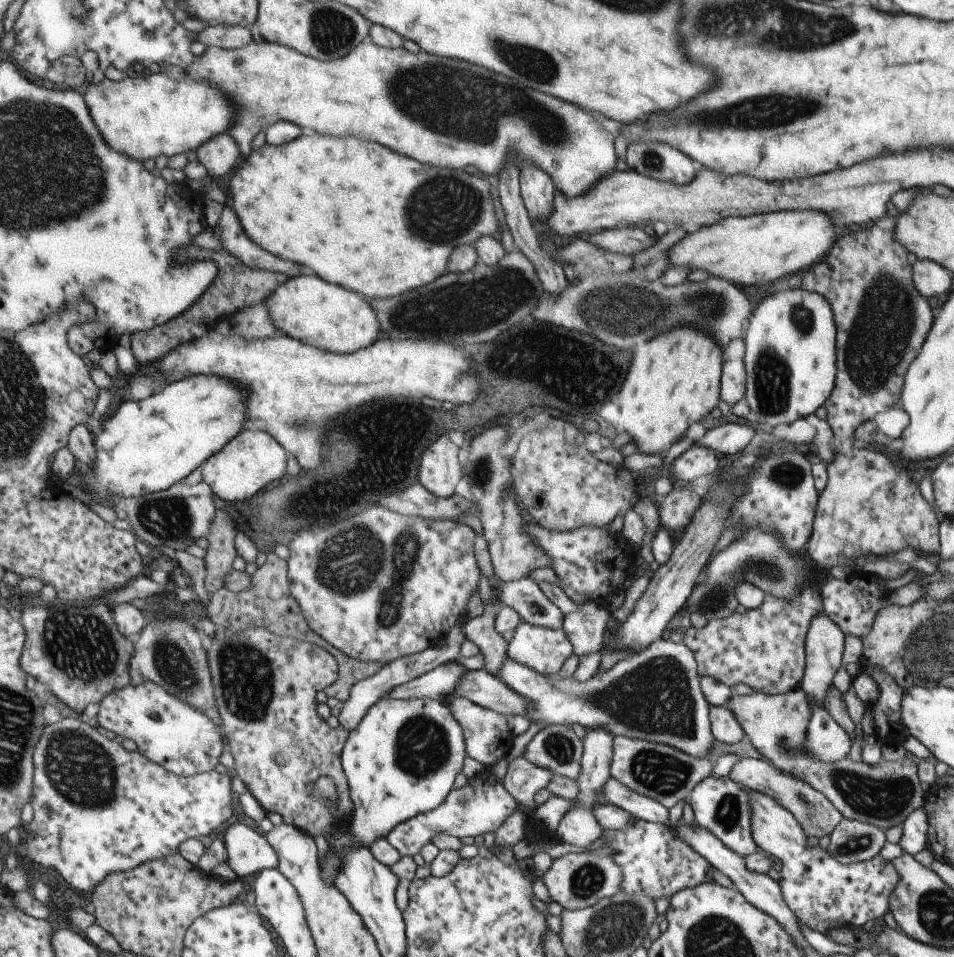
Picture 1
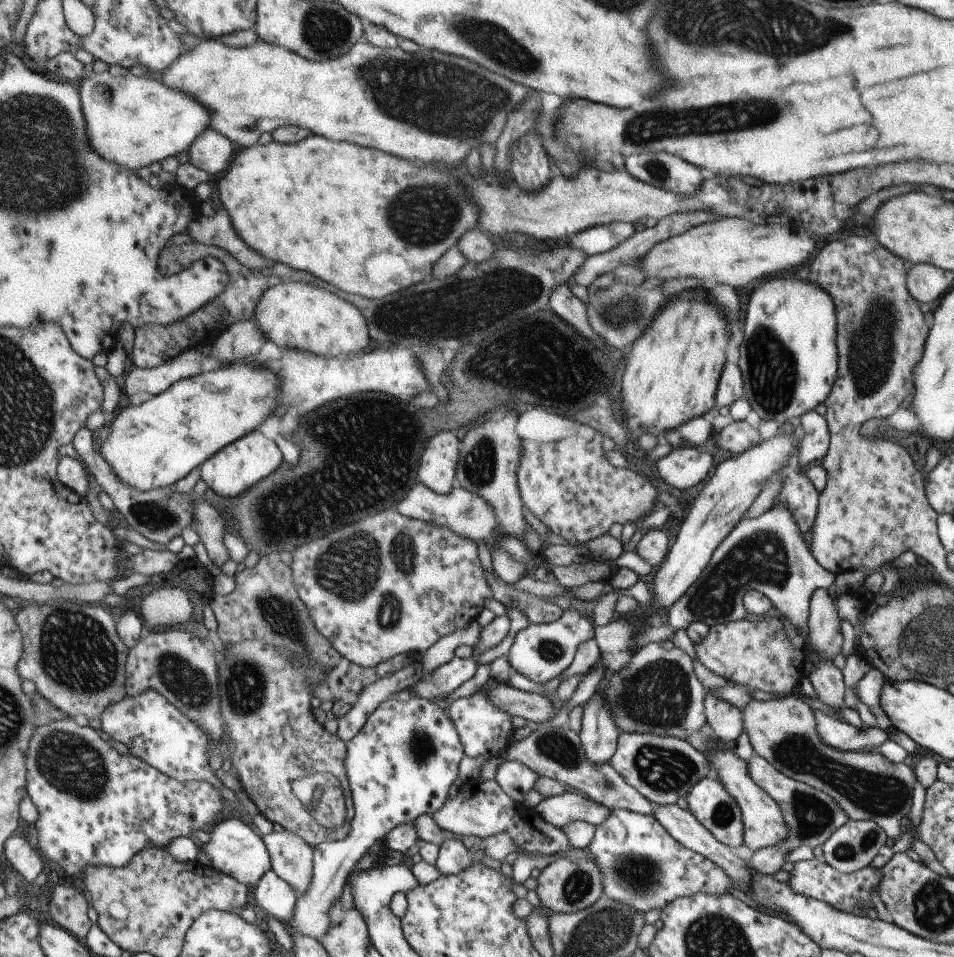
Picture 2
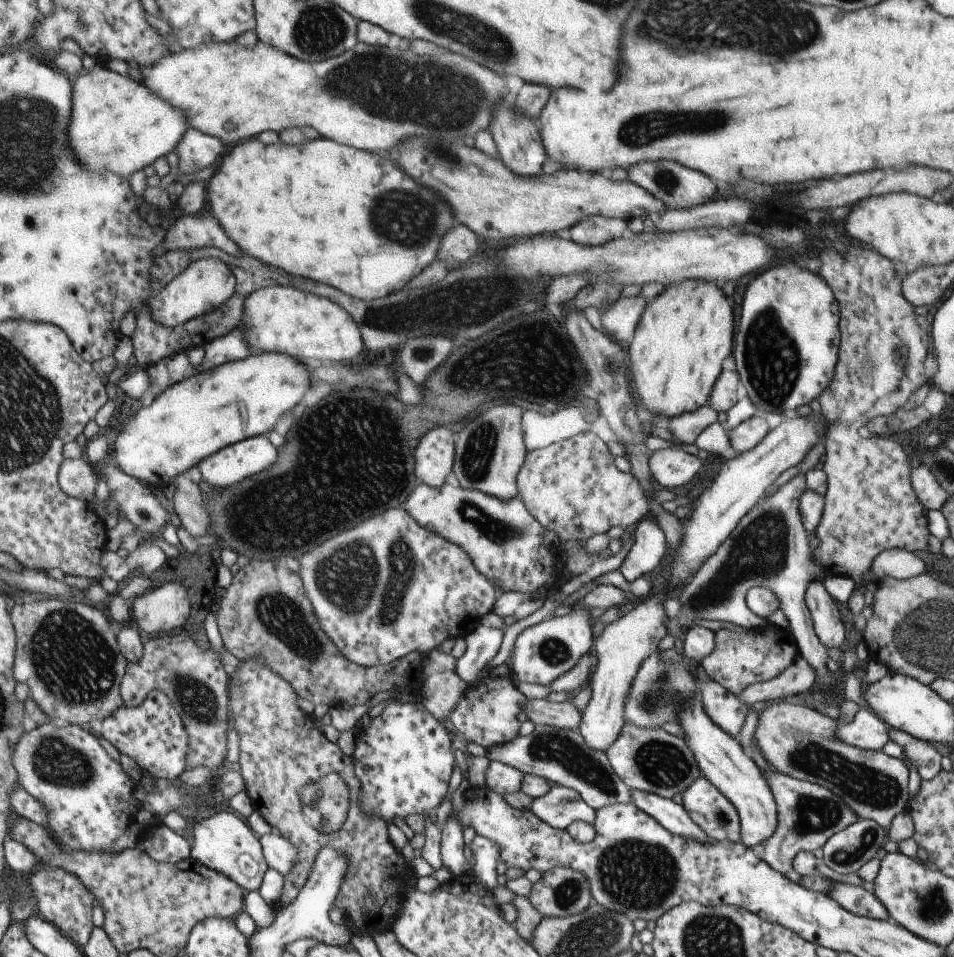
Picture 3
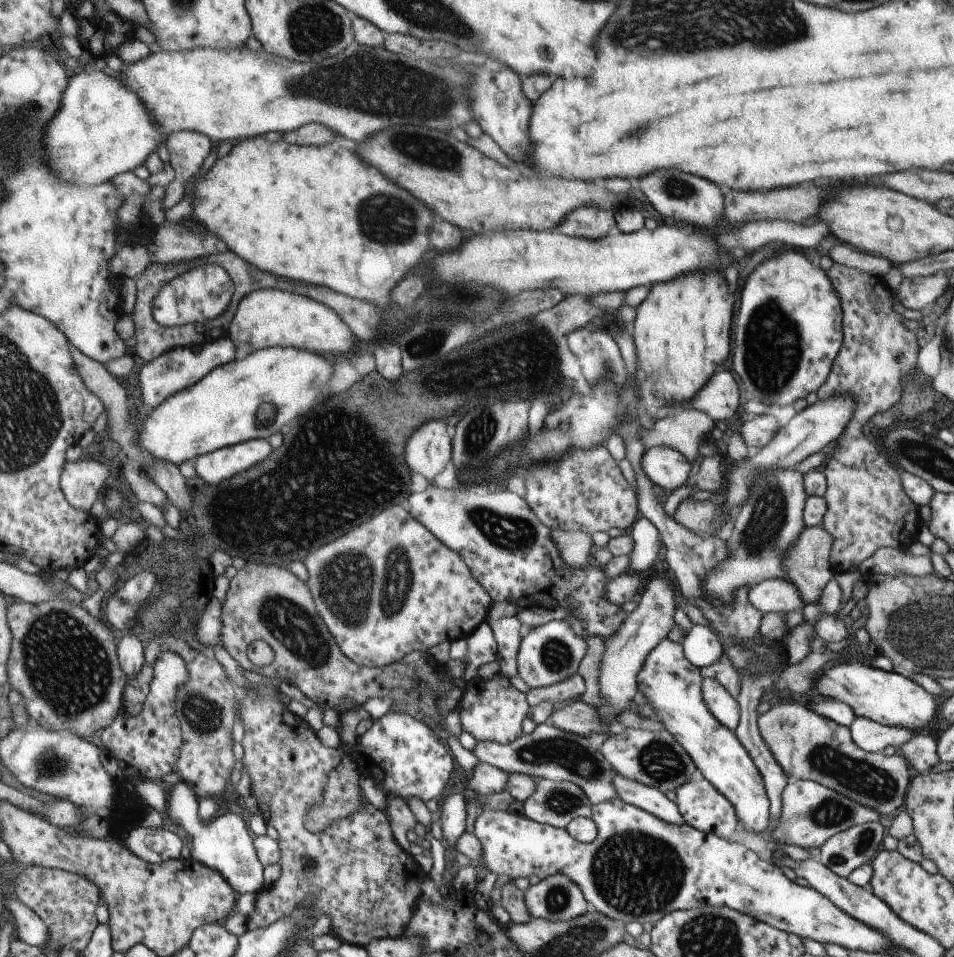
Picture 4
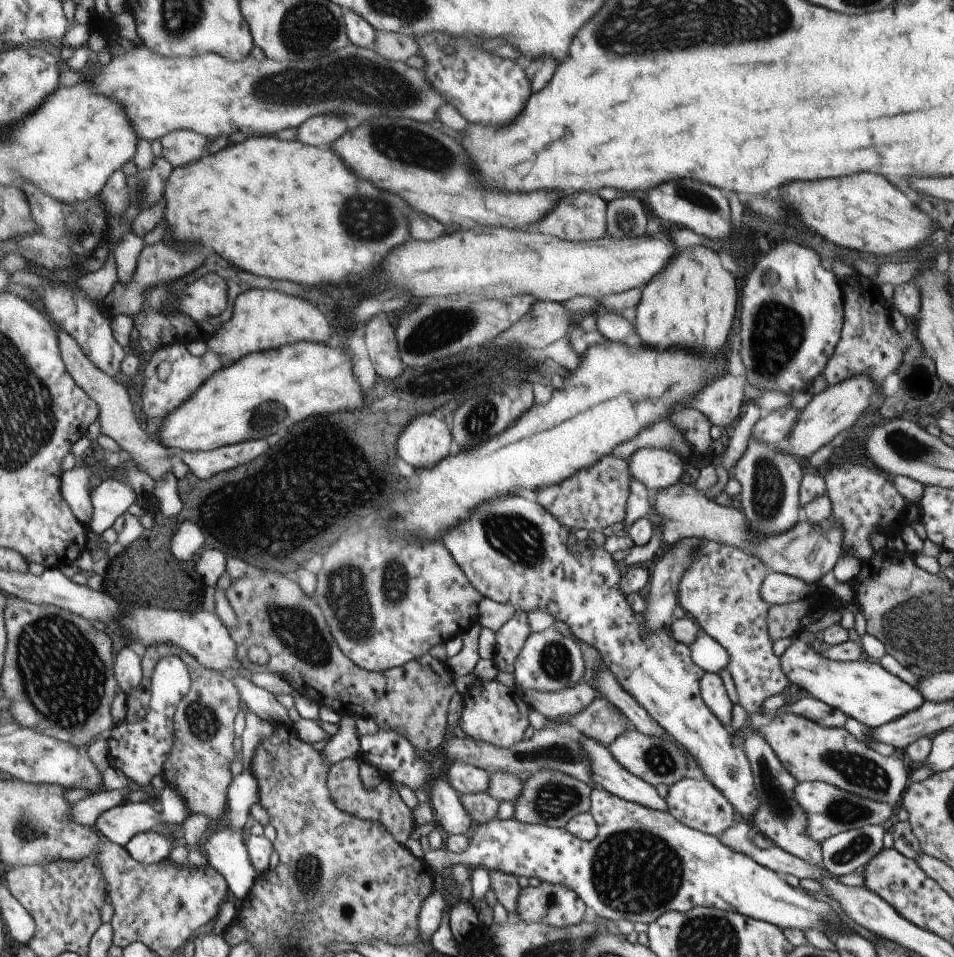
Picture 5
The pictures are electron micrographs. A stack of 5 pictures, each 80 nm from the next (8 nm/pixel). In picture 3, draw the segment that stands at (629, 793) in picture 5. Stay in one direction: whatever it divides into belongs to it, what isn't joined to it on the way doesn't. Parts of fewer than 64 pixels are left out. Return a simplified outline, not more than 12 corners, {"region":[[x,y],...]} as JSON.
{"region":[[630,790],[639,810],[667,832],[706,843],[682,806],[658,794]]}

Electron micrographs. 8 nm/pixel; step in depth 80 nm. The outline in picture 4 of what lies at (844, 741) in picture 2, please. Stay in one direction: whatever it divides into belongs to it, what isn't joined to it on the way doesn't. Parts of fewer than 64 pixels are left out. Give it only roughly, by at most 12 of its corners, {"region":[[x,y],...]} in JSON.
{"region":[[855,716],[851,742],[871,753],[901,744],[916,734],[911,728],[881,725]]}

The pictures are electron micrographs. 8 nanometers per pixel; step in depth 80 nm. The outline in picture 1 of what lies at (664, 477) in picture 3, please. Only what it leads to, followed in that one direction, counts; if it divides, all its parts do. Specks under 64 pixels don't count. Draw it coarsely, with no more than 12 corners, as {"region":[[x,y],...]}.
{"region":[[693,446],[681,452],[671,472],[690,484],[717,468],[715,452]]}

